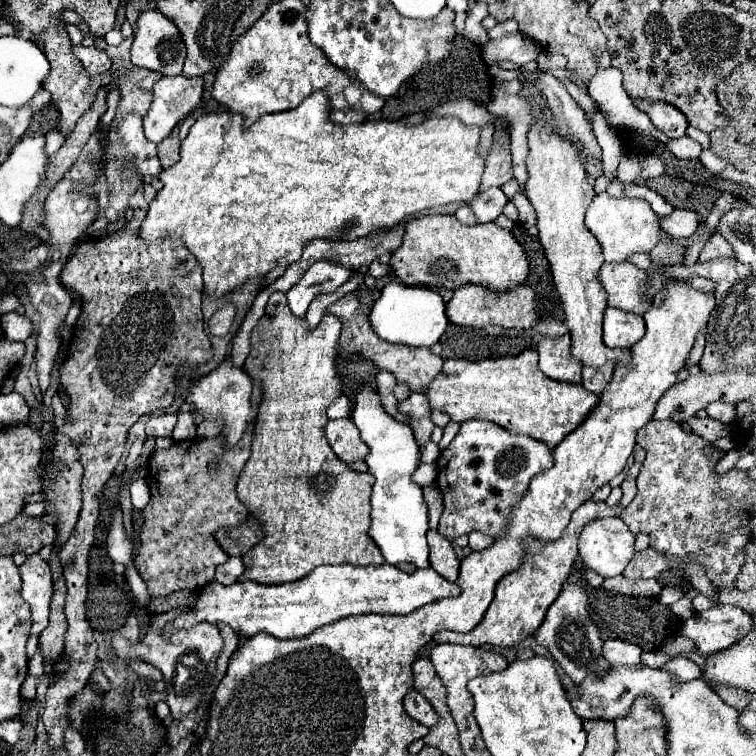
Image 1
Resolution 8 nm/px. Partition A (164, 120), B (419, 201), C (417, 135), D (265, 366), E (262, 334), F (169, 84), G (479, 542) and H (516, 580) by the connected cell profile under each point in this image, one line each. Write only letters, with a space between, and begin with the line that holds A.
A F
B C
D E
G
H

